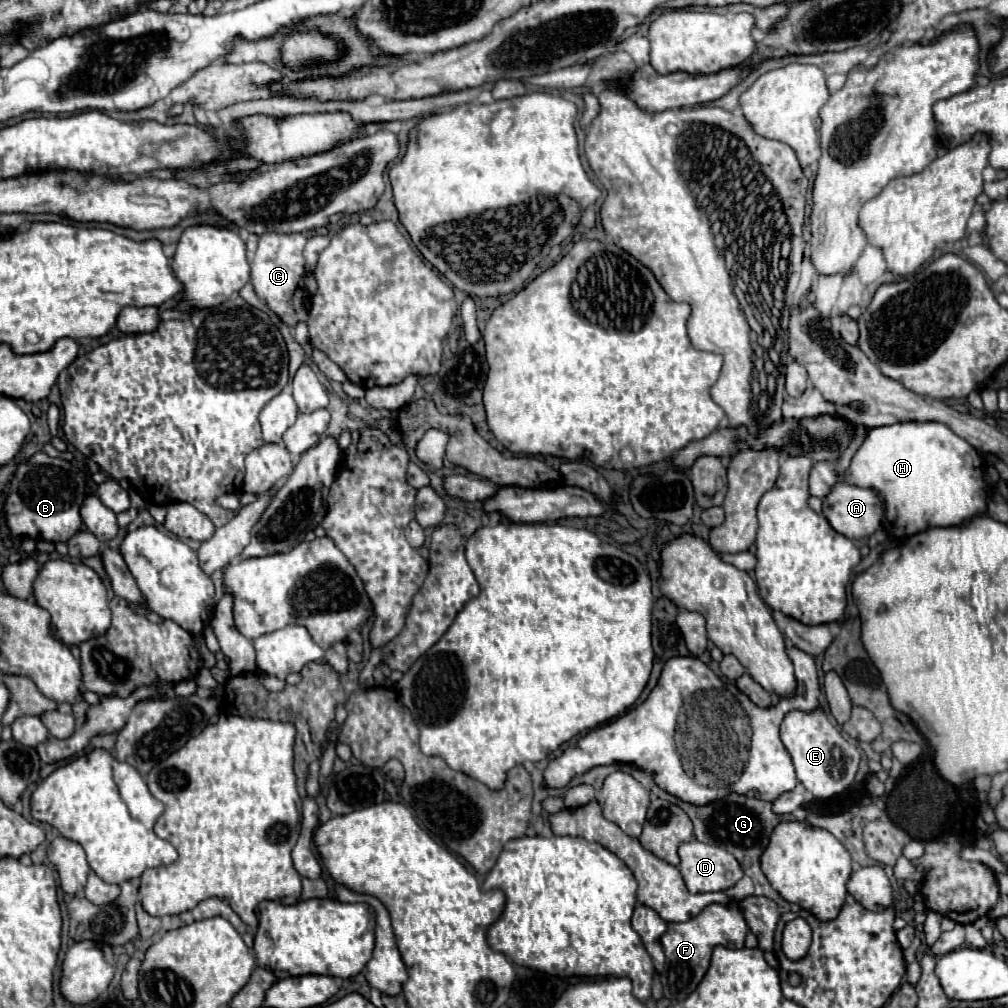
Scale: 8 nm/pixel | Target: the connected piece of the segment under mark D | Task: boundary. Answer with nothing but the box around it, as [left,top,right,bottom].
[679,840,743,894]

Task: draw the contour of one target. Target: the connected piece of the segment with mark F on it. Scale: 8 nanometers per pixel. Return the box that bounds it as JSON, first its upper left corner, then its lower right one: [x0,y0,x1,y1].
[661,902,747,1002]

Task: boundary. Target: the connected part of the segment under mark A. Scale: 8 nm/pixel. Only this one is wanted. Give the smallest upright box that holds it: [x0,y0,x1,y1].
[823,482,885,538]

